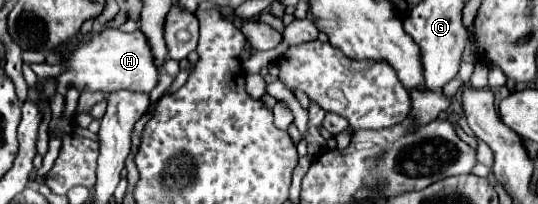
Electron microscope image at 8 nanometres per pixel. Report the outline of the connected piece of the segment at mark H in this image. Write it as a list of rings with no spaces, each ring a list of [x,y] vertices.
[[[107,29],[107,33],[95,33],[87,45],[79,45],[79,49],[63,61],[69,69],[59,75],[59,93],[67,93],[71,87],[79,91],[103,91],[111,93],[117,89],[151,93],[159,83],[159,69],[155,65],[155,57],[147,43],[147,37],[141,29],[133,33],[123,33],[119,29]]]

